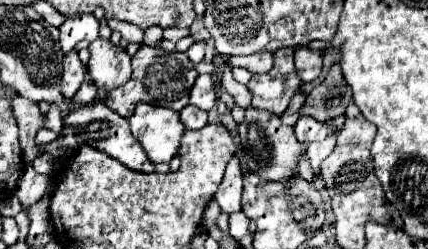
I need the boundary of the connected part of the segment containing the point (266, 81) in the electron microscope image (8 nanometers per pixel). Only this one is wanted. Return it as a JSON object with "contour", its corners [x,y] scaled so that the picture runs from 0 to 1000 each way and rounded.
{"contour":[[[657,193],[643,209],[643,257],[624,297],[591,297],[582,361],[591,369],[591,426],[633,442],[657,466],[685,378],[699,361],[703,321],[685,265],[685,193]]]}

